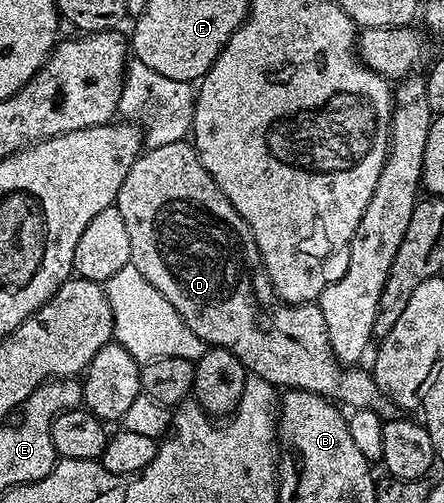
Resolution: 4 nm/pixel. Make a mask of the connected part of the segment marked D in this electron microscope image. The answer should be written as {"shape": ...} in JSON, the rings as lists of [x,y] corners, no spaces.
{"shape":[[[181,140],[169,143],[168,146],[159,146],[156,149],[148,148],[145,155],[140,155],[133,163],[133,167],[129,167],[129,175],[125,179],[125,183],[121,183],[121,191],[117,195],[115,205],[121,211],[121,219],[125,219],[125,227],[129,230],[131,264],[135,265],[145,280],[176,308],[177,314],[188,325],[190,331],[205,341],[208,346],[227,349],[233,355],[237,355],[237,359],[241,359],[241,363],[247,368],[248,374],[265,379],[270,385],[282,387],[284,390],[305,389],[310,393],[318,393],[320,397],[342,403],[348,410],[368,409],[384,419],[395,419],[400,416],[399,406],[380,391],[374,376],[368,370],[366,373],[363,367],[340,365],[339,360],[335,358],[329,347],[329,331],[325,331],[325,315],[319,310],[318,304],[288,305],[275,296],[271,282],[267,279],[267,269],[263,266],[263,260],[259,254],[255,236],[251,233],[251,228],[245,223],[245,219],[241,219],[241,215],[233,207],[233,203],[229,203],[229,199],[225,199],[225,195],[219,190],[217,183],[209,175],[209,171],[205,171],[194,144]]]}

